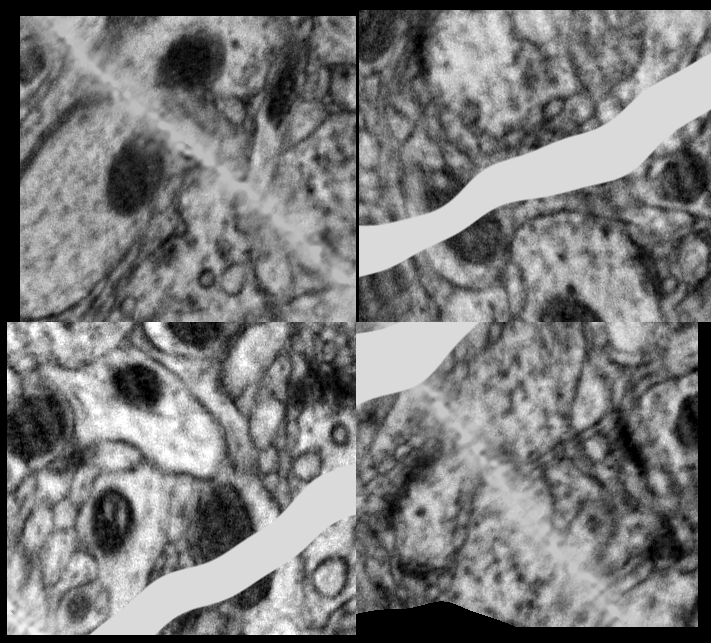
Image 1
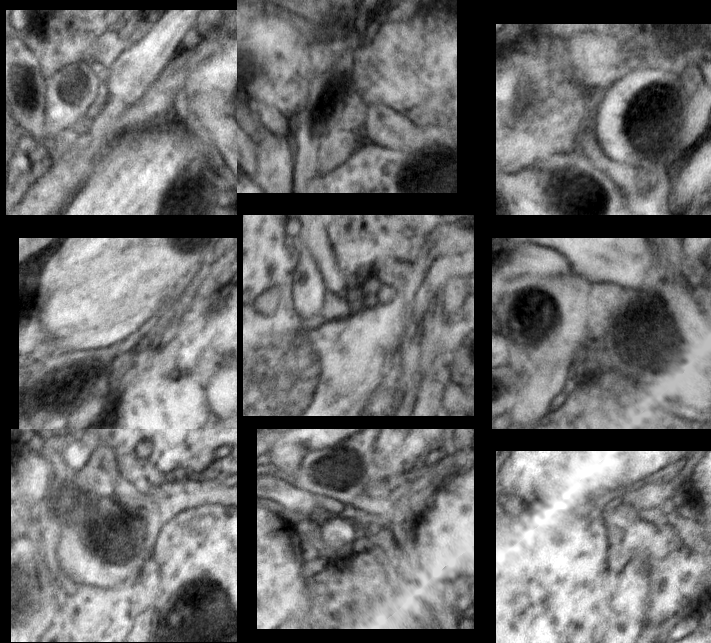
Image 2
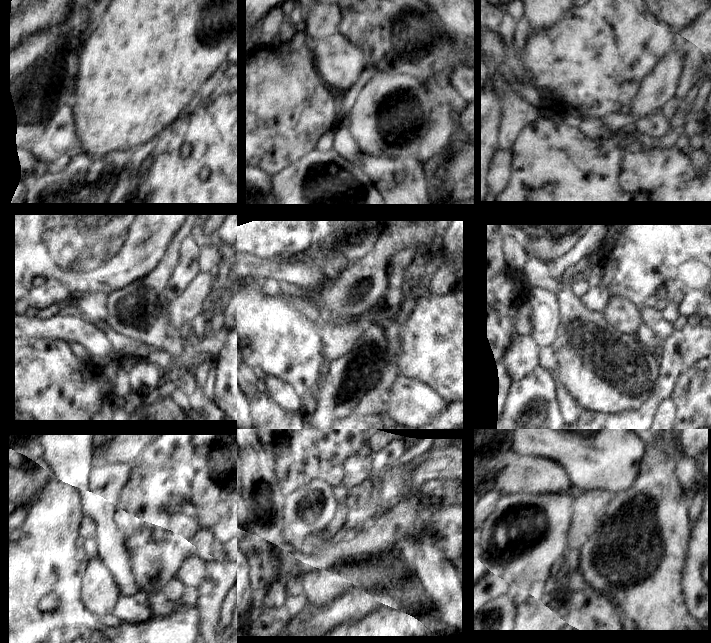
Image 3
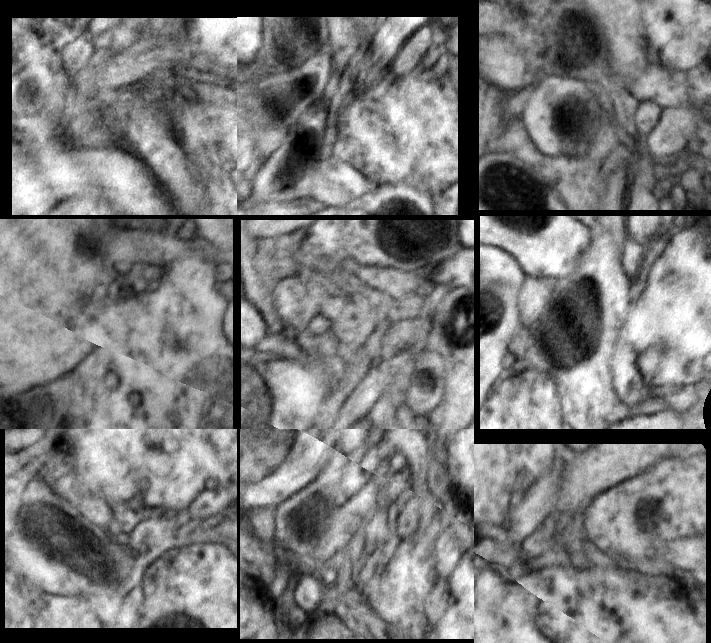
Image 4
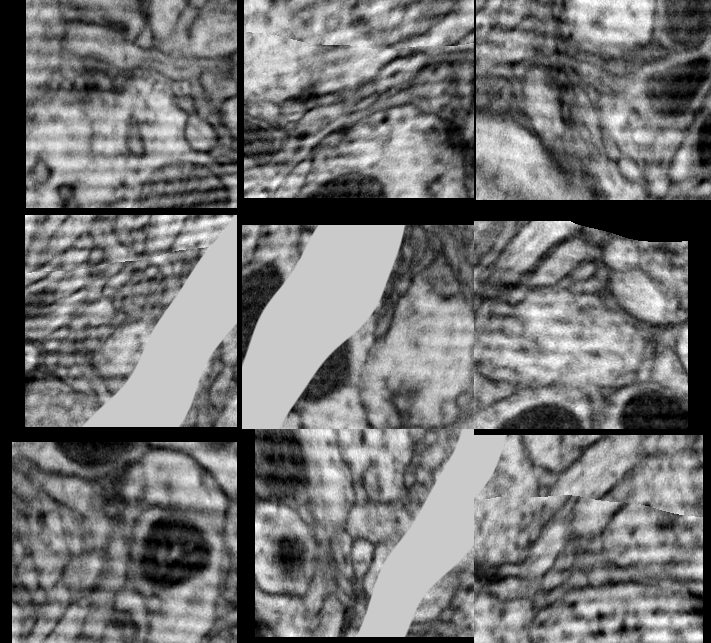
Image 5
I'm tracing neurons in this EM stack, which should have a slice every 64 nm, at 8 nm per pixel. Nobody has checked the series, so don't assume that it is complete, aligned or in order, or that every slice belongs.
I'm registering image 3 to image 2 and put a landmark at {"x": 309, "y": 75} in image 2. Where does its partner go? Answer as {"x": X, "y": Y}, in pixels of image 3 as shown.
{"x": 331, "y": 355}

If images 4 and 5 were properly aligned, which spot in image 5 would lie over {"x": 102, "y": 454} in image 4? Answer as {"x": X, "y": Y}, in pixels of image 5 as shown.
{"x": 266, "y": 62}

